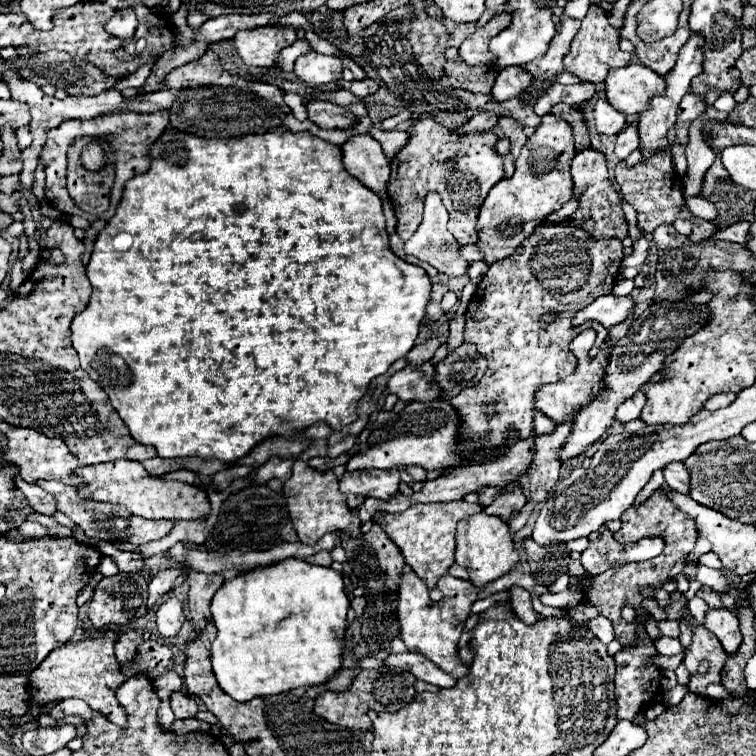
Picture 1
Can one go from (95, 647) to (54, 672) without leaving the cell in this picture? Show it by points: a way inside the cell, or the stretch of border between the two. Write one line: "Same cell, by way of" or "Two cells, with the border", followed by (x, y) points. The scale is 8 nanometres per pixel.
Same cell, by way of (57, 670)

